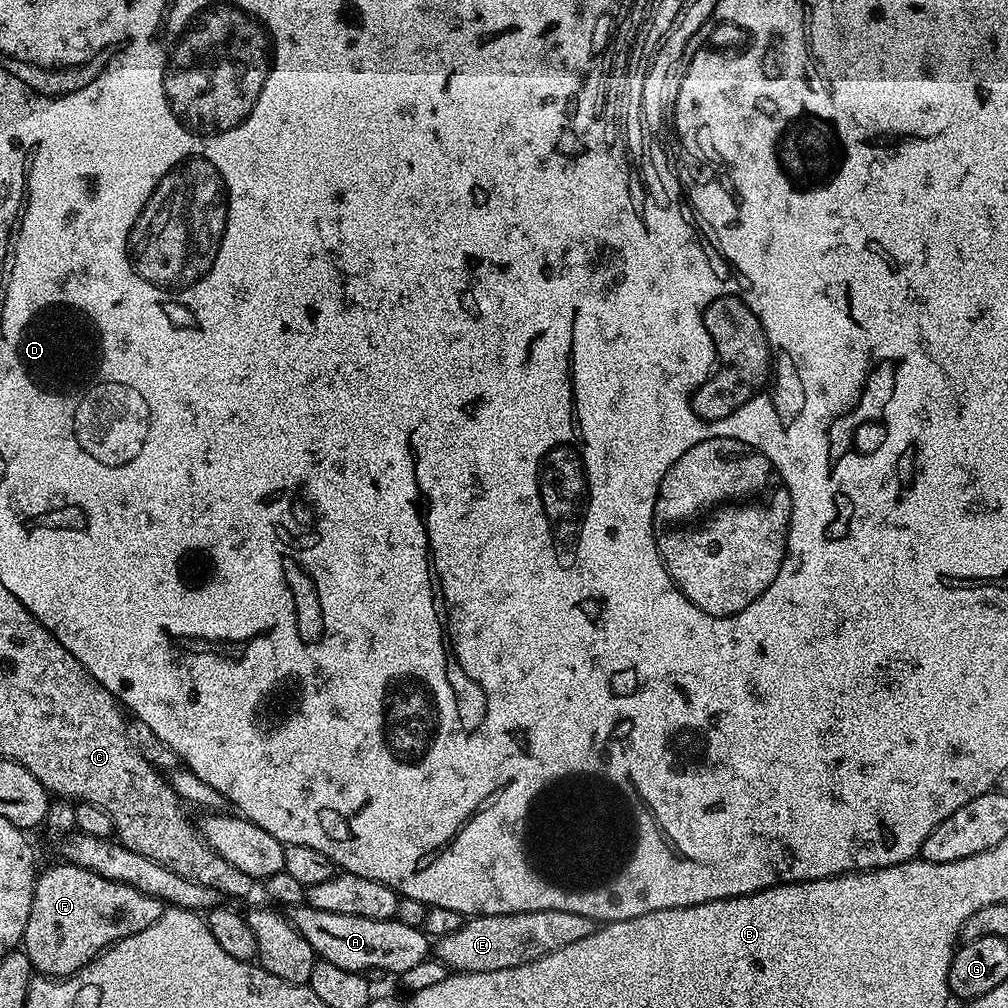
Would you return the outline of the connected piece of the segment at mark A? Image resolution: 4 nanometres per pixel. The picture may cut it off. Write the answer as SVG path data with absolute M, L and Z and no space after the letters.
M305 902L295 905L291 909L290 919L294 930L310 942L310 946L316 952L317 957L334 966L342 966L342 970L350 970L361 974L371 973L371 968L377 968L380 972L396 972L403 974L410 970L410 966L418 966L418 962L429 959L429 937L421 929L414 926L406 926L395 918L390 920L375 920L374 918L354 918L350 914L330 914L330 910L314 910Z

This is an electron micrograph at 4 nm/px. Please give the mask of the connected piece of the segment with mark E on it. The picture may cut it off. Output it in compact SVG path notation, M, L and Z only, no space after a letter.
M562 910L474 916L465 919L464 925L454 930L454 934L439 937L438 959L444 963L445 968L456 974L506 970L534 962L554 950L562 950L562 946L570 946L570 942L590 938L597 927L597 921L586 918L586 914L570 914Z

